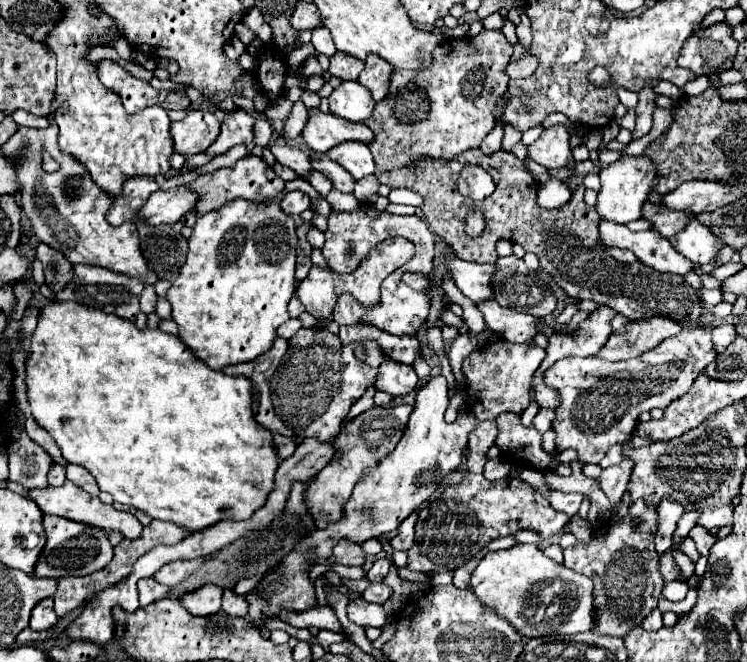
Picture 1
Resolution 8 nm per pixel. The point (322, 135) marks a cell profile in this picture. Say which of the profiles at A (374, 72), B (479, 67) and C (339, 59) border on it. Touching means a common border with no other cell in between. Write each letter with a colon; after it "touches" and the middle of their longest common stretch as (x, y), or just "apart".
A: apart
B: touches (373, 132)
C: apart

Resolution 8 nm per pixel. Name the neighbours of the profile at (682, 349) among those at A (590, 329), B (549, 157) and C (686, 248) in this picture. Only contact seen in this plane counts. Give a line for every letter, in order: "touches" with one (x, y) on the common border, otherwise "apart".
A: touches (565, 358)
B: apart
C: apart

